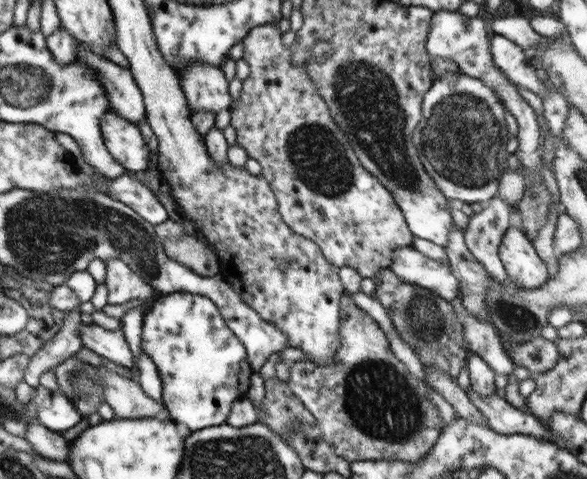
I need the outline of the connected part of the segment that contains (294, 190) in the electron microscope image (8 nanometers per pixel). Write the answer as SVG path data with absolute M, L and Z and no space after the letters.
M268 23L260 25L248 31L248 34L242 39L244 46L243 59L249 64L250 74L242 83L240 97L233 102L231 106L231 122L230 125L236 129L236 143L239 144L248 153L248 157L255 159L261 165L261 173L269 187L275 194L278 210L282 220L295 232L311 241L315 242L323 252L323 255L337 267L352 267L356 269L362 277L374 278L380 269L389 268L392 262L394 251L398 247L411 246L414 240L414 235L408 228L406 219L404 218L401 208L395 203L391 192L382 184L372 173L369 173L359 161L354 149L351 147L350 141L341 131L341 128L335 124L329 108L325 100L319 95L317 87L308 76L307 70L303 66L293 66L291 64L291 52L289 47L285 46L281 41L278 24Z

